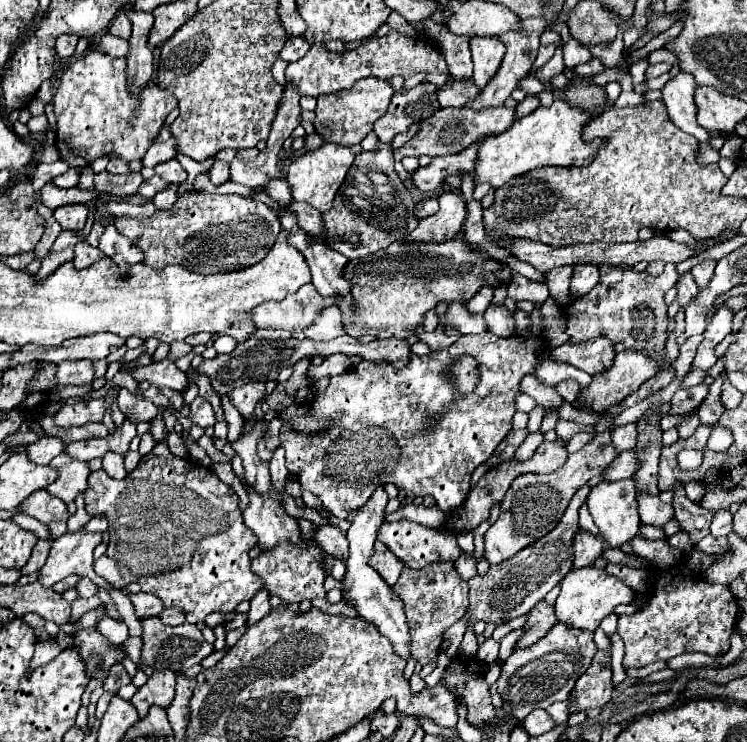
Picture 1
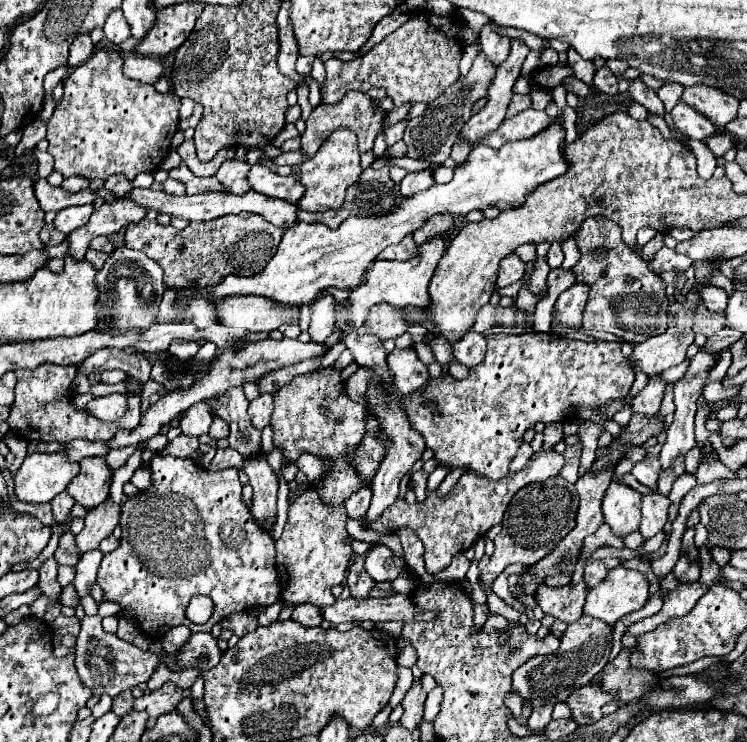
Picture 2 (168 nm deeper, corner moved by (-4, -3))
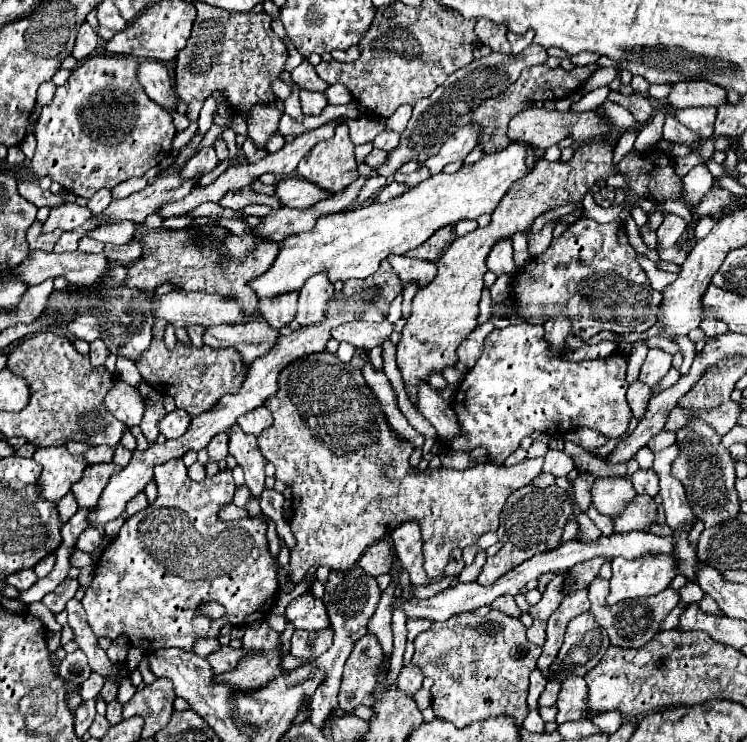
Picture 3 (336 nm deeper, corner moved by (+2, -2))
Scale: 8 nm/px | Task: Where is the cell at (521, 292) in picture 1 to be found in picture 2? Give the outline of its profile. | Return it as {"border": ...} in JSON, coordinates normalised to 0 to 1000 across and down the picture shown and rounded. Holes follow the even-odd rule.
{"border":[[[692,342],[673,348],[668,356],[668,367],[665,367],[665,385],[676,388],[681,383],[695,380],[700,375],[700,367],[703,367],[703,353]]]}

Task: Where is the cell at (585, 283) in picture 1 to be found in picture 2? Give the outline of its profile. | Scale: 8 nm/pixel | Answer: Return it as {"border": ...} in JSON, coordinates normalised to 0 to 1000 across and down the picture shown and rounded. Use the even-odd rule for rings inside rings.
{"border":[[[767,383],[764,388],[759,388],[743,410],[740,418],[740,431],[751,439],[759,439],[764,445],[775,445],[778,442],[778,423],[780,415],[786,410],[786,385],[783,383]]]}

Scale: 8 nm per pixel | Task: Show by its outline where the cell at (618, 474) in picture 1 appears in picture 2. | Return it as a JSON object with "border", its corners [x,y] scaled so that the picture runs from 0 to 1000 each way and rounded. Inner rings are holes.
{"border":[[[863,617],[863,620],[853,623],[850,631],[845,633],[845,639],[847,639],[858,652],[863,652],[863,655],[871,658],[871,660],[880,655],[882,636],[885,636],[882,617]]]}

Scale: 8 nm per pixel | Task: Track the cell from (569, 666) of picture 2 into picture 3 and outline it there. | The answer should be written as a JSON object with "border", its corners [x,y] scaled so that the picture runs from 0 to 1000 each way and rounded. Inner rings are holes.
{"border":[[[778,826],[762,837],[756,850],[756,864],[738,894],[738,915],[754,920],[759,912],[783,912],[810,883],[815,872],[813,850],[797,840],[794,829]]]}

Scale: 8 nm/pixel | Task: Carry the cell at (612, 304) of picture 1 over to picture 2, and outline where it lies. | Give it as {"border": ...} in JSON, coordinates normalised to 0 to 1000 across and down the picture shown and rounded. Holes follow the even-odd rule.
{"border":[[[794,291],[775,305],[770,326],[778,340],[775,353],[767,358],[770,380],[788,385],[788,404],[780,418],[778,442],[783,447],[818,447],[845,464],[885,450],[893,442],[893,383],[874,369],[847,334],[834,329],[831,307],[807,291]]]}

